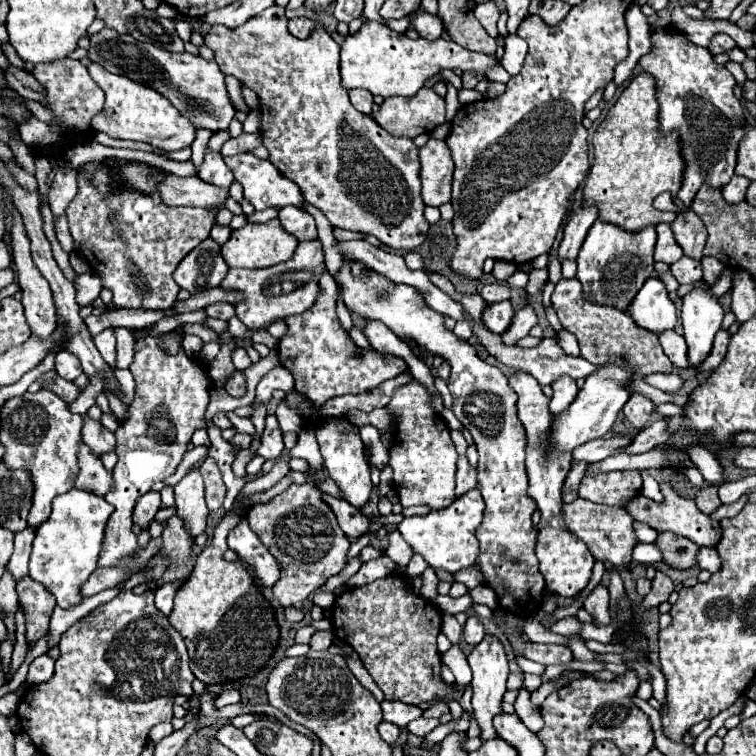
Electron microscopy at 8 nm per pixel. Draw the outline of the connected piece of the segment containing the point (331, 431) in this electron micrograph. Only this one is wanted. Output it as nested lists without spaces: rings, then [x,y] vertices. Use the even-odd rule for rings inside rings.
[[[332,418],[330,422],[326,420],[316,430],[316,440],[320,444],[320,454],[324,458],[324,468],[326,468],[328,476],[340,488],[342,498],[360,510],[370,498],[372,482],[370,482],[370,466],[366,460],[366,450],[364,450],[360,436],[358,436],[358,428],[342,418]]]

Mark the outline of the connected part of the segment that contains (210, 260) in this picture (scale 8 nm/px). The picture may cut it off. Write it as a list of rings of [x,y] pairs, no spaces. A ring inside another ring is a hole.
[[[208,238],[202,246],[194,248],[176,268],[174,280],[190,294],[216,288],[228,274],[228,266],[220,254],[220,246]]]

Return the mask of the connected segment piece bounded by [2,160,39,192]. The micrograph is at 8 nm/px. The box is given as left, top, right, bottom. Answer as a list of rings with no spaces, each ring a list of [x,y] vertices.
[[[2,160],[2,162],[4,162],[4,165],[6,166],[6,168],[8,168],[12,172],[16,181],[25,190],[28,190],[29,192],[38,191],[39,187],[38,187],[36,177],[34,175],[27,173],[26,171],[24,171],[22,168],[20,168],[19,166],[17,166],[17,164],[13,162],[4,161],[4,160]]]

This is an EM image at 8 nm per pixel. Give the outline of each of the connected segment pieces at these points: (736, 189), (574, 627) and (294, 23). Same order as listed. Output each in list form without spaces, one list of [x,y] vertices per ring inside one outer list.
[[[734,174],[734,178],[722,188],[722,194],[724,194],[724,200],[726,202],[732,202],[732,204],[738,204],[744,200],[746,196],[746,190],[750,186],[750,180],[748,178],[742,178],[738,174]]]
[[[572,616],[572,618],[564,618],[564,620],[554,622],[550,626],[550,630],[556,634],[562,634],[562,636],[576,636],[582,630],[582,622],[576,616]]]
[[[292,18],[292,20],[288,22],[290,34],[296,36],[296,38],[302,38],[302,40],[312,34],[314,26],[316,26],[316,24],[314,24],[312,20],[308,20],[308,18]]]

